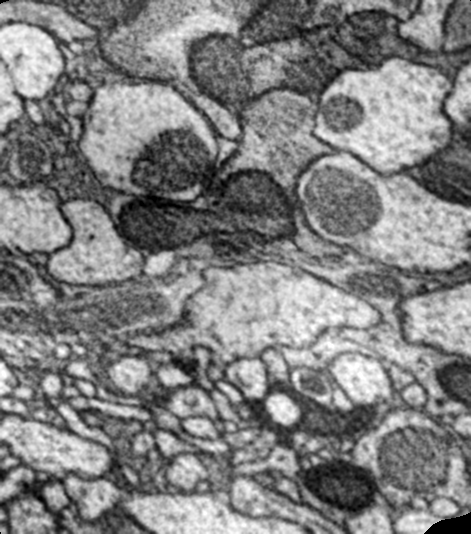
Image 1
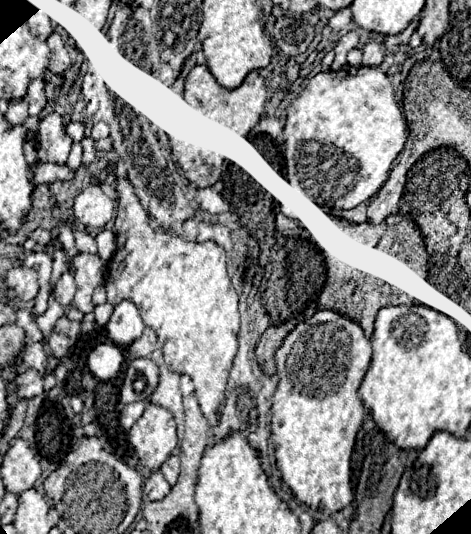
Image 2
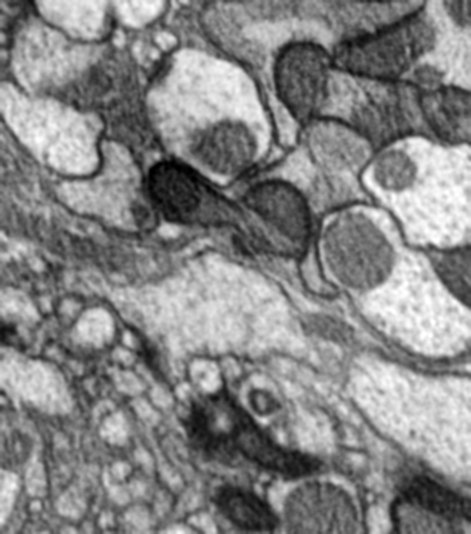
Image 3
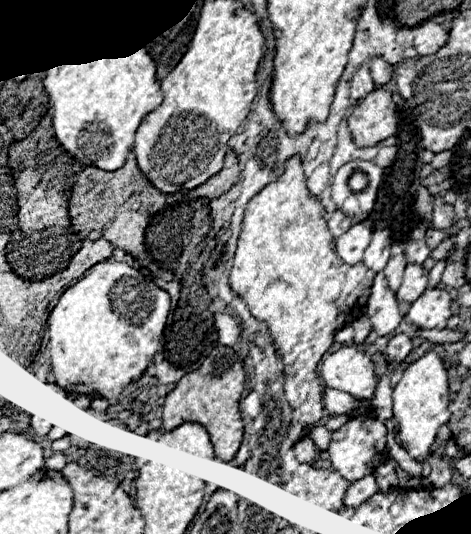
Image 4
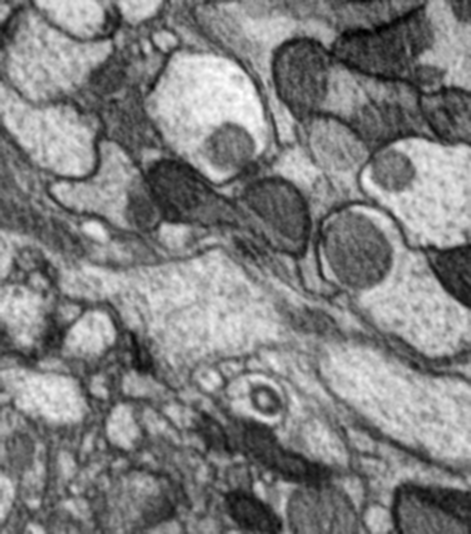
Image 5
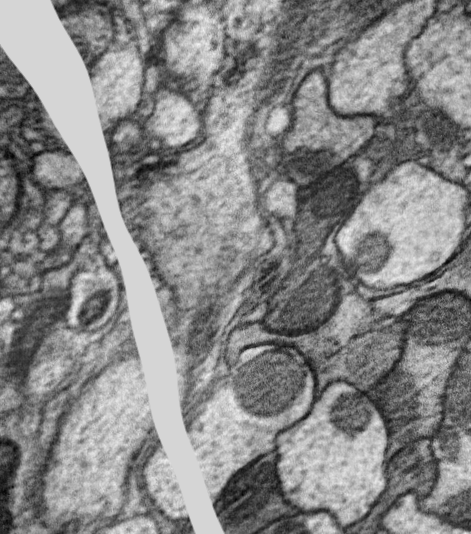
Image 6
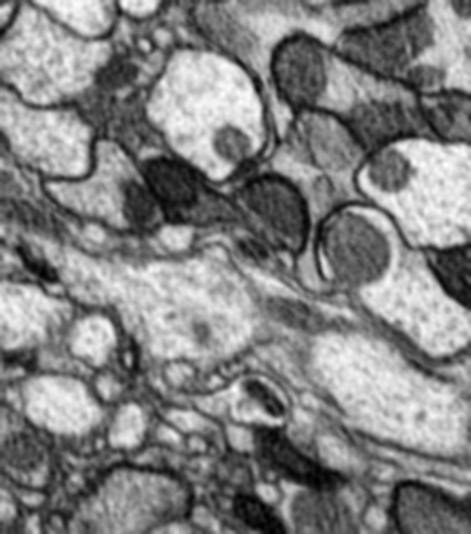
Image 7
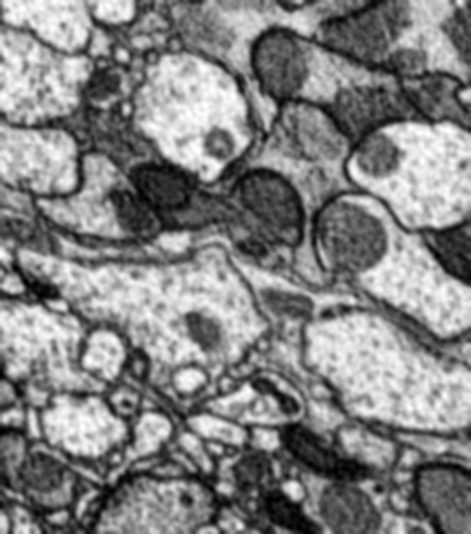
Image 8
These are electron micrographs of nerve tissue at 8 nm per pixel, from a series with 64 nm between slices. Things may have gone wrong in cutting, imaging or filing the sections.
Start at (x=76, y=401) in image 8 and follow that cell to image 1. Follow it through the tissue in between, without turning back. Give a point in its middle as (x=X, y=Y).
(x=39, y=446)

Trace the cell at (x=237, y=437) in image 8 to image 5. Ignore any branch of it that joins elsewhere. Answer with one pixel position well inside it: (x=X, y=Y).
(x=185, y=417)

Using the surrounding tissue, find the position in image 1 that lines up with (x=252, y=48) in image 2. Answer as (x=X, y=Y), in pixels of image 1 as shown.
(x=38, y=203)

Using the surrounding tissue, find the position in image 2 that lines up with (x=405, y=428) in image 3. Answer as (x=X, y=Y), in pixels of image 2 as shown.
(x=217, y=509)

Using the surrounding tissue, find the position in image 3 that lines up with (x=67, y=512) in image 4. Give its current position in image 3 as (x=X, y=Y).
(x=67, y=29)

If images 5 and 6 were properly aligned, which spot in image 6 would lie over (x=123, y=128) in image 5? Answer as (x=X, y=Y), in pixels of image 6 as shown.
(x=386, y=142)

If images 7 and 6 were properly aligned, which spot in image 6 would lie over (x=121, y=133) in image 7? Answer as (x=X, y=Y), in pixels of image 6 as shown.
(x=381, y=140)

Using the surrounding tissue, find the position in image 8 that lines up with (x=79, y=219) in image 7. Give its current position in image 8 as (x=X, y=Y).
(x=75, y=234)

